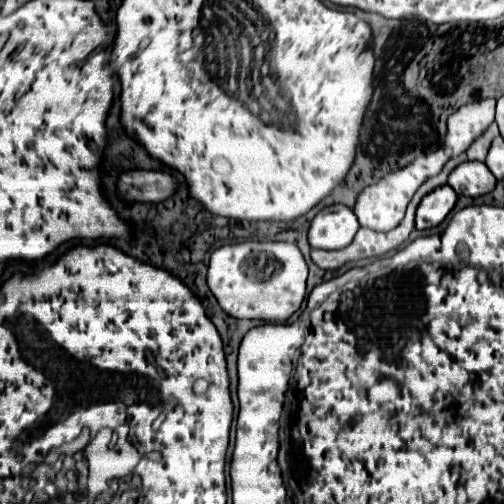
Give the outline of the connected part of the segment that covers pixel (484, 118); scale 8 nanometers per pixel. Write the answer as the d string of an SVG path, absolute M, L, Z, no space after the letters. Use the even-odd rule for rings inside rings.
M494 98L478 100L460 106L448 118L448 134L446 142L452 142L452 156L462 154L468 146L494 122Z

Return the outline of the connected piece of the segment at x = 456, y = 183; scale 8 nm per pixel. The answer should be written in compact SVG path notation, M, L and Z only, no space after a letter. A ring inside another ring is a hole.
M464 162L448 176L448 186L460 196L484 196L494 190L496 178L482 162Z

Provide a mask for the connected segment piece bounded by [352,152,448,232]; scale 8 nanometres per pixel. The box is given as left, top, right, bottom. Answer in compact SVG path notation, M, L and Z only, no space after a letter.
M436 152L436 154L430 154L430 156L424 156L420 160L410 162L406 168L400 168L396 172L386 174L378 184L372 184L370 188L364 188L360 192L360 196L356 198L356 204L352 208L354 214L356 214L356 218L358 218L358 222L360 222L360 226L376 230L376 232L388 232L388 230L396 228L402 222L406 206L412 200L412 196L418 190L418 186L424 180L436 176L446 162L448 162L448 156Z

